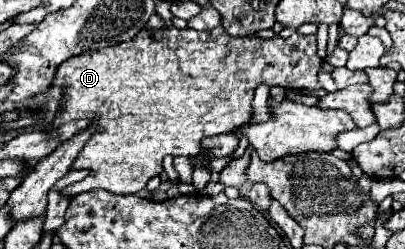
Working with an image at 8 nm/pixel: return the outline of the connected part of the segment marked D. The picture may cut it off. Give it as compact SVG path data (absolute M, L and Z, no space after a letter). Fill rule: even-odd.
M166 25L162 31L140 31L136 33L134 39L130 41L124 41L124 43L118 43L118 45L112 45L112 47L104 47L100 51L86 51L78 57L72 57L68 59L66 63L62 63L56 71L56 77L54 77L54 83L58 85L64 85L66 87L66 93L64 93L64 101L62 101L62 111L56 115L54 119L54 125L62 125L66 121L76 121L76 119L94 119L92 123L102 127L102 131L94 133L92 139L86 143L86 147L82 149L82 153L76 157L74 161L74 167L72 169L90 169L92 175L88 175L84 181L80 183L74 183L70 187L66 187L66 195L78 195L78 193L84 193L84 191L92 191L94 187L102 187L106 191L112 191L112 193L120 193L120 195L126 195L126 193L138 193L146 187L146 183L160 175L162 173L162 159L166 155L200 155L204 153L204 147L200 145L204 137L214 137L214 135L222 135L222 133L234 133L238 131L242 125L246 125L252 117L252 99L254 99L254 91L260 83L268 85L268 87L282 87L282 89L292 89L292 91L304 91L304 89L322 89L322 85L318 83L318 77L316 73L320 71L322 67L322 59L316 55L316 37L314 35L300 35L300 33L292 33L288 39L282 39L280 35L276 35L274 39L262 39L258 35L250 35L250 37L230 37L222 27L214 27L214 29L206 29L206 31L196 31L196 29L176 29L172 25Z

